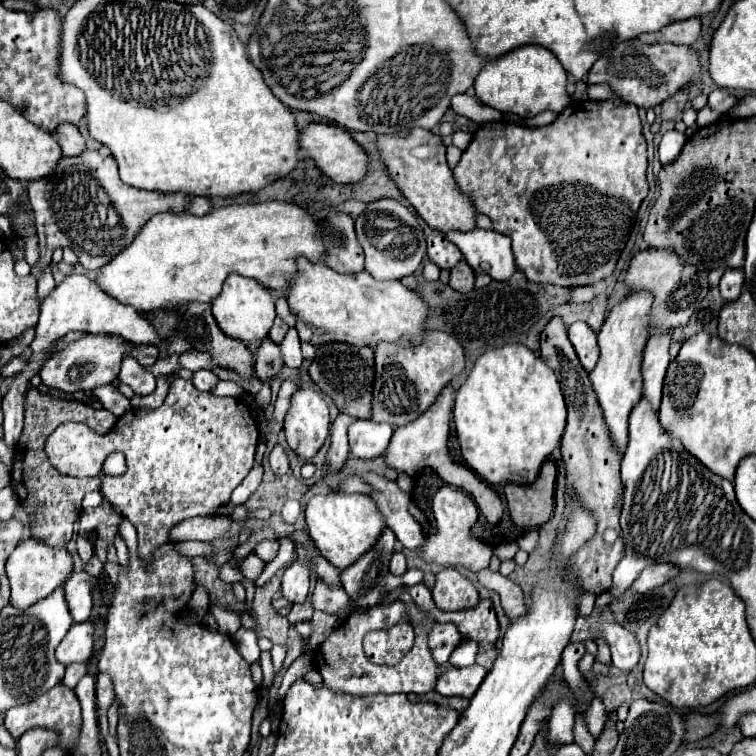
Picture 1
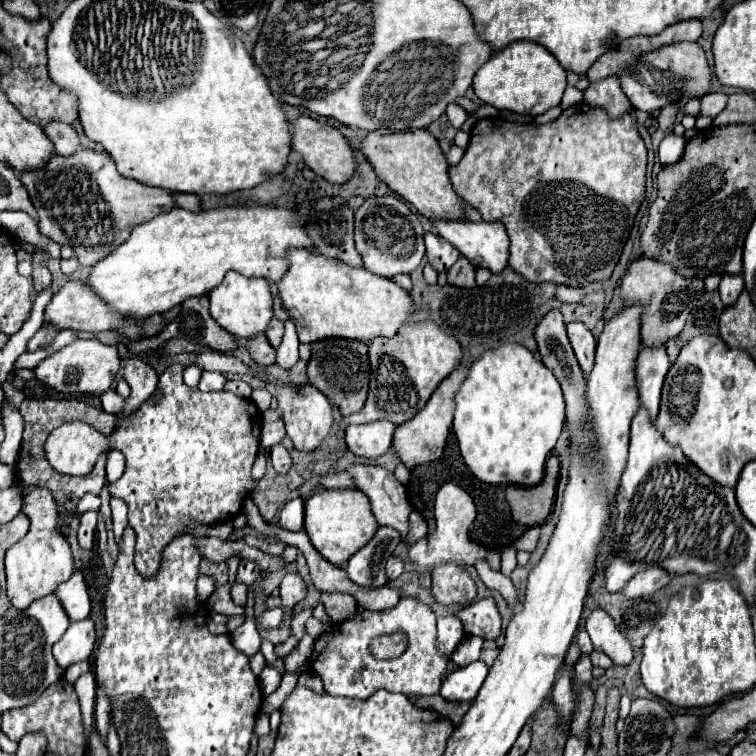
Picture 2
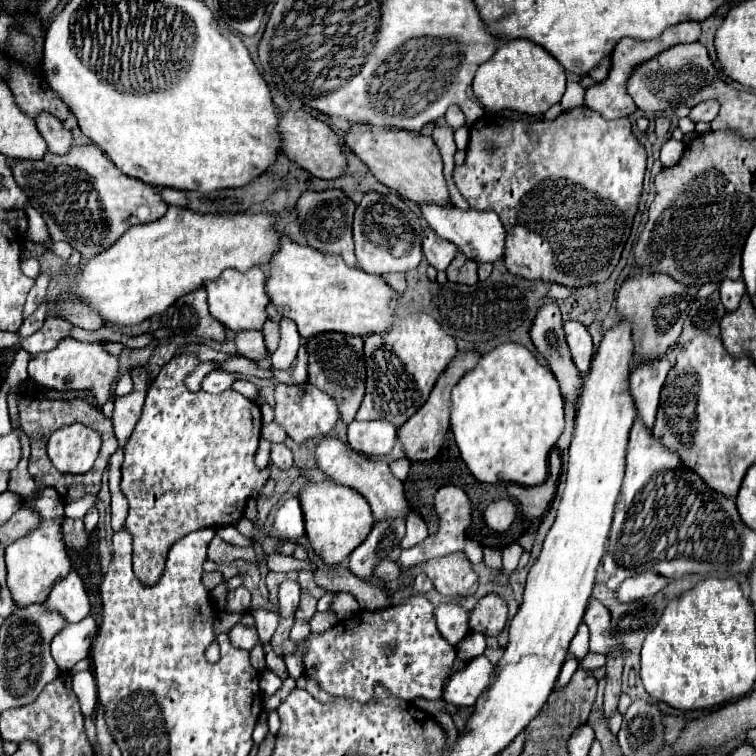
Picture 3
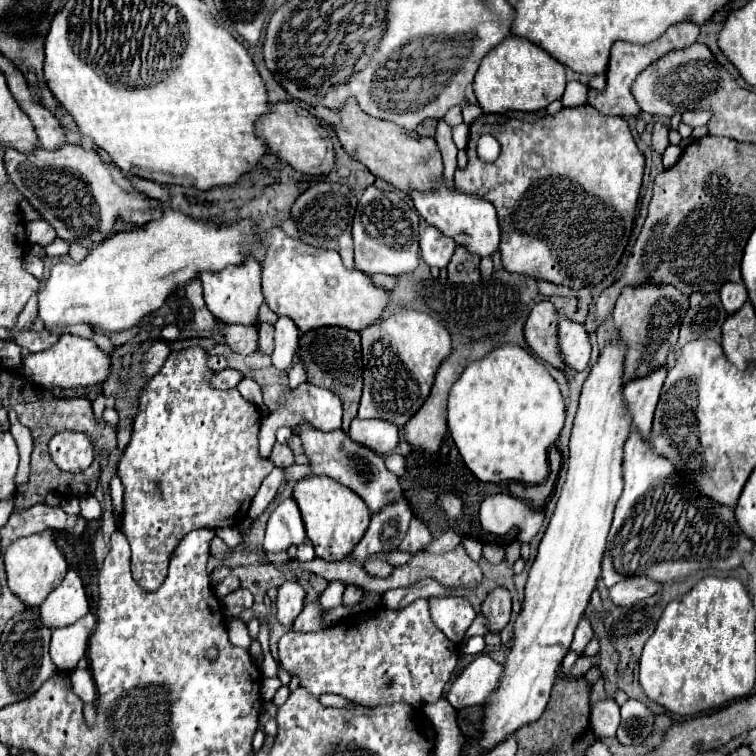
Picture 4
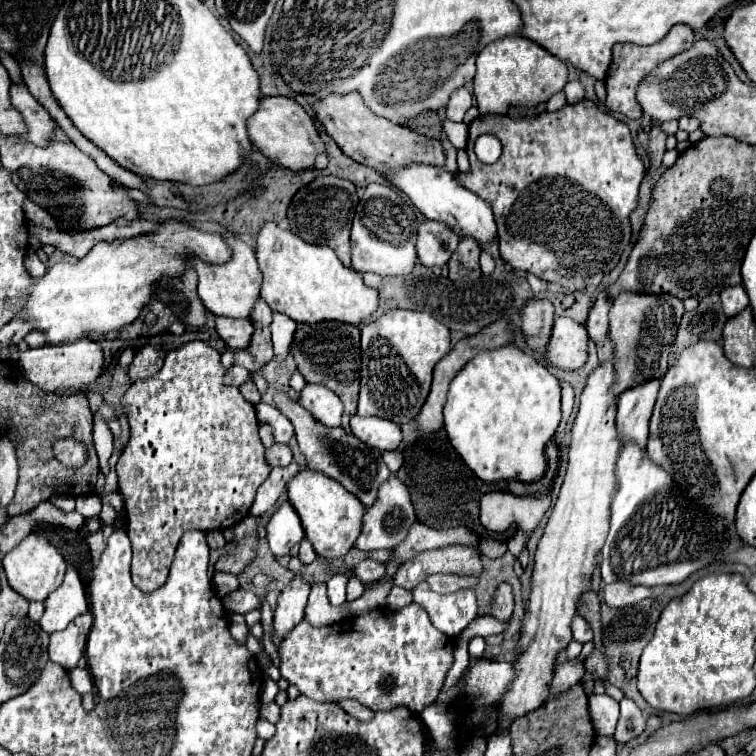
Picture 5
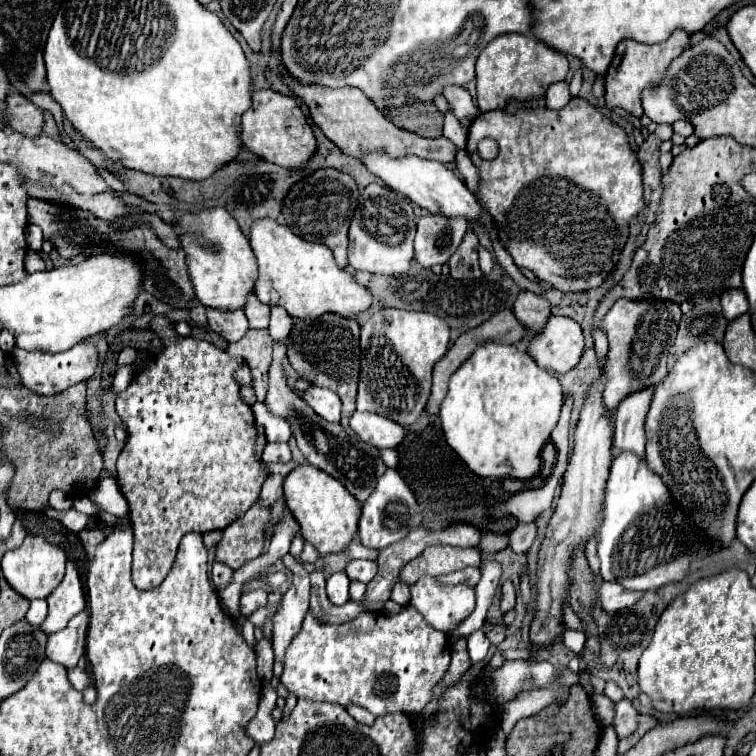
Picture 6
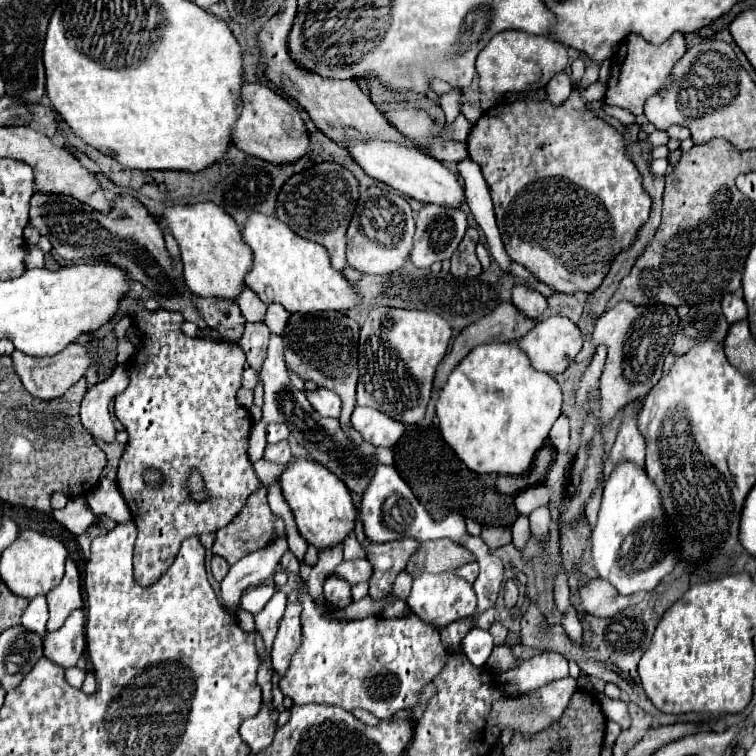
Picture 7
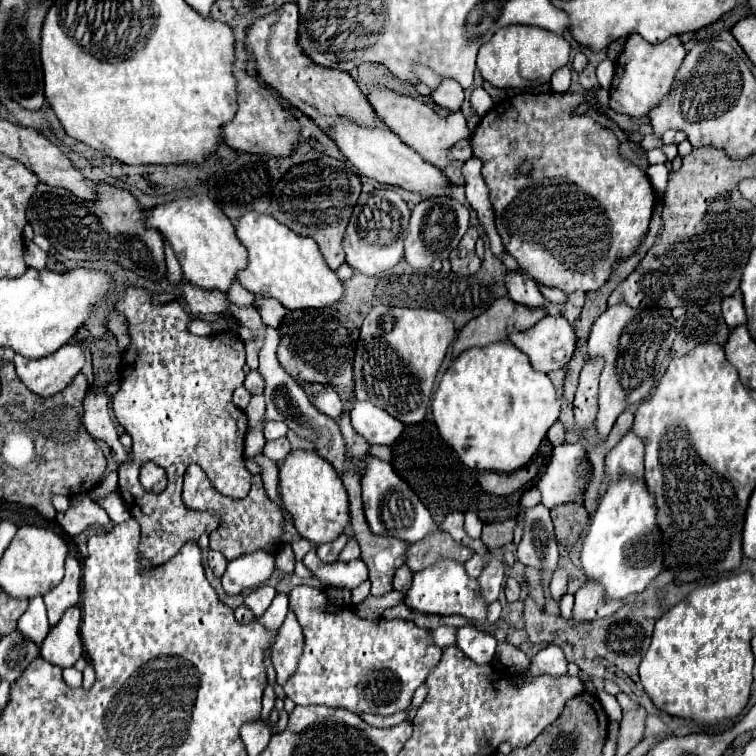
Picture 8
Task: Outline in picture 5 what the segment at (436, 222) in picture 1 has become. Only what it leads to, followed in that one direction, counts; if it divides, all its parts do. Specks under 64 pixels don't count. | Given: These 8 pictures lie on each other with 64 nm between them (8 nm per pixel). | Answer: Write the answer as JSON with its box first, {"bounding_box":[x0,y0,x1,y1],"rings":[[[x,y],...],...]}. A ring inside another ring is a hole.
{"bounding_box":[312,92,446,172],"rings":[[[358,92],[348,94],[328,94],[326,98],[312,96],[312,108],[316,112],[318,122],[324,126],[326,134],[340,146],[340,150],[350,156],[352,160],[366,164],[378,172],[390,168],[396,170],[400,166],[408,166],[412,162],[422,164],[436,164],[444,166],[446,154],[440,140],[426,138],[410,128],[392,124],[390,120],[376,116],[362,100]]]}

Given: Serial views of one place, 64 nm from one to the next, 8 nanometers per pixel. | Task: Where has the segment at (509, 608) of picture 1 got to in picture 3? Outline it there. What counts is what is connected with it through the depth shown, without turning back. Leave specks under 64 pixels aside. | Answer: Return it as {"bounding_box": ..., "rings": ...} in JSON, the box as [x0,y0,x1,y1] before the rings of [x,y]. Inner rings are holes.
{"bounding_box":[465,539,483,564],"rings":[[[472,539],[466,540],[465,554],[472,564],[483,562],[483,548],[478,542]]]}

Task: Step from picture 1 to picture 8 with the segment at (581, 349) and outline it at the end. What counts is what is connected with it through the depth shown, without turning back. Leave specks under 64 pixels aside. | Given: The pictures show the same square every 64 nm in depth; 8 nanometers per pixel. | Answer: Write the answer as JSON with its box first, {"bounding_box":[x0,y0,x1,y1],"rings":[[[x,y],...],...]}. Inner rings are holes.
{"bounding_box":[508,316,574,372],"rings":[[[544,316],[536,326],[514,332],[508,340],[520,348],[538,372],[560,370],[568,364],[574,352],[574,328],[562,316]]]}

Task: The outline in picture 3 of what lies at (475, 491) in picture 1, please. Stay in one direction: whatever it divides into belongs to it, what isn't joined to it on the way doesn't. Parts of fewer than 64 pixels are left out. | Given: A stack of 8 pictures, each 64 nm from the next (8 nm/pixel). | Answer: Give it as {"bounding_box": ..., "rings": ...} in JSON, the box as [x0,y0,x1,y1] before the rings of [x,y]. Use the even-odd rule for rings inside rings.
{"bounding_box":[398,350,480,460],"rings":[[[476,350],[458,352],[454,356],[452,364],[448,364],[444,374],[436,380],[436,386],[434,386],[430,398],[426,400],[426,404],[404,426],[400,426],[398,438],[402,440],[406,458],[410,458],[410,460],[426,460],[426,458],[434,458],[438,454],[438,450],[440,450],[440,446],[442,446],[442,442],[446,438],[448,426],[450,426],[450,390],[478,362],[478,358],[480,358],[480,352],[476,352]]]}

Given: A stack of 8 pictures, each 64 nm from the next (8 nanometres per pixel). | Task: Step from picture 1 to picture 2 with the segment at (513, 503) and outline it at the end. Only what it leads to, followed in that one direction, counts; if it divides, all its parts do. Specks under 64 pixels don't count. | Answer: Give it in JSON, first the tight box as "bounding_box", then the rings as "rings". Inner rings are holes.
{"bounding_box":[506,456,560,526],"rings":[[[552,456],[550,470],[546,470],[546,476],[542,482],[546,484],[546,496],[544,496],[544,486],[534,486],[534,488],[508,486],[506,488],[506,500],[510,502],[512,518],[516,522],[526,524],[526,526],[536,526],[548,518],[548,514],[552,512],[552,504],[554,504],[558,470],[560,470],[560,462],[558,458]],[[544,508],[546,508],[546,514],[544,514]]]}

